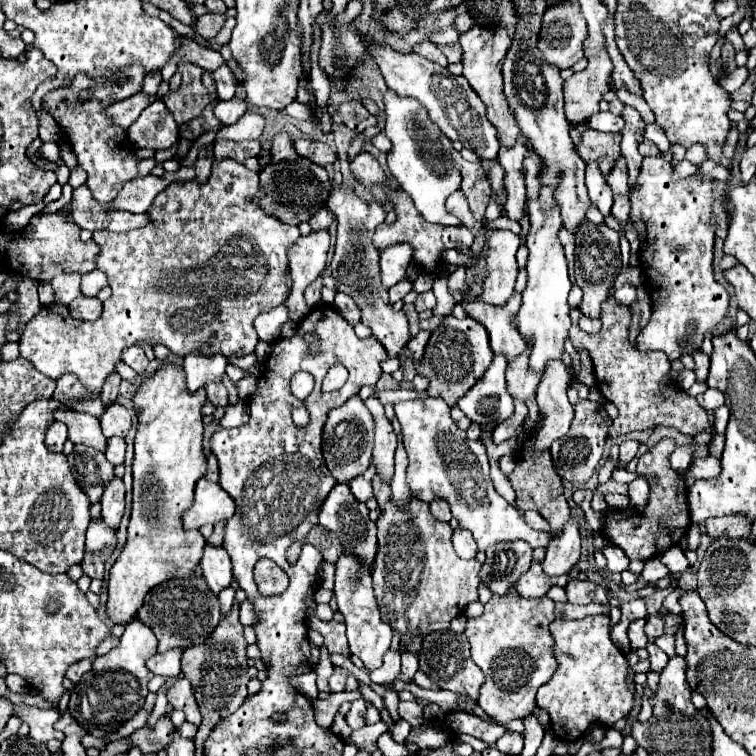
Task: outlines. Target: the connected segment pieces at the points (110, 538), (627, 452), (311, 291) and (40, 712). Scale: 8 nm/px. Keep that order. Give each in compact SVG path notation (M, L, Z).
M90 522L86 532L86 554L80 562L82 570L90 578L102 580L104 562L116 548L116 532L110 532L102 522Z
M622 440L620 442L620 460L622 460L622 464L628 464L636 456L638 448L640 448L638 440Z
M320 276L320 280L314 280L314 284L306 290L306 294L304 294L304 298L306 298L306 302L308 302L308 306L310 308L316 308L320 302L322 302L322 276Z
M16 704L14 712L20 716L22 722L26 722L30 726L30 736L34 740L38 740L38 742L48 742L52 738L64 740L64 734L54 728L54 722L58 722L58 718L60 718L58 710Z

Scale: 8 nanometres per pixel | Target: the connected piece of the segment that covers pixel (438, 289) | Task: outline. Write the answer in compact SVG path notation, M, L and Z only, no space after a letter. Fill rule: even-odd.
M436 278L436 282L434 282L434 286L432 286L432 292L436 294L436 306L432 308L432 312L434 314L442 314L442 316L448 316L448 314L452 314L452 308L456 306L456 300L452 298L452 294L450 294L450 290L448 290L448 286L446 286L446 278Z

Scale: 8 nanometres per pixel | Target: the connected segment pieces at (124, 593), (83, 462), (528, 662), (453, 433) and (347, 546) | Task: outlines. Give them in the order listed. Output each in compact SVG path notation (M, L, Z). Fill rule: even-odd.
M164 364L152 378L144 380L134 396L134 410L138 416L138 432L134 440L134 504L128 524L128 540L122 548L118 560L110 568L108 580L108 616L116 624L128 624L136 610L142 606L144 596L158 584L172 578L190 578L202 558L204 536L198 530L184 530L180 522L180 514L190 508L194 500L194 486L206 472L206 458L202 452L202 404L206 402L206 392L186 392L182 368L172 364Z
M76 444L74 452L68 456L68 462L74 480L86 492L90 502L100 502L106 482L114 478L114 466L106 460L104 452L98 452L96 448L84 444Z
M514 586L504 596L492 596L488 604L484 604L484 614L478 618L468 618L466 622L466 638L470 642L472 658L478 664L478 668L484 672L486 680L480 688L478 706L498 724L506 724L510 720L524 720L530 716L536 708L536 690L546 684L558 664L554 656L550 654L550 632L548 624L554 620L554 602L550 598L536 598L536 600L522 600L514 596Z
M416 398L416 400L408 400L408 402L398 402L398 404L394 404L394 412L402 426L402 442L404 442L408 460L410 460L408 472L406 472L406 482L418 500L432 502L434 498L444 498L450 504L452 516L458 520L460 528L466 528L472 532L472 536L478 544L478 550L486 550L488 546L494 546L498 542L516 542L516 540L524 540L526 544L530 544L530 548L540 548L540 546L546 548L548 546L550 534L530 528L524 522L524 518L520 516L518 508L510 506L494 490L492 480L490 480L490 464L488 464L484 444L480 440L466 438L466 432L460 430L454 424L454 420L450 418L450 406L442 398Z
M336 484L322 504L322 514L320 514L320 526L328 532L336 532L338 540L344 550L354 554L366 568L372 568L376 550L378 550L378 540L376 540L376 524L368 518L368 508L366 504L358 504L354 500L348 484Z

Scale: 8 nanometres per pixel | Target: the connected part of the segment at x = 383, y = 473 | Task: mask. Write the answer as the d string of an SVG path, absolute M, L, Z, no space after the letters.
M368 398L366 408L374 416L374 450L372 450L372 464L376 466L376 476L384 482L392 482L394 476L394 450L396 450L396 434L392 424L384 416L384 406L378 398Z

